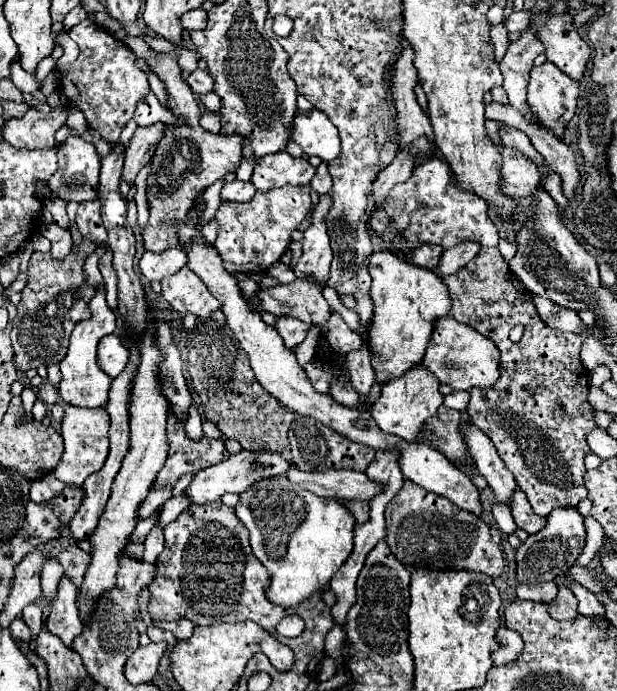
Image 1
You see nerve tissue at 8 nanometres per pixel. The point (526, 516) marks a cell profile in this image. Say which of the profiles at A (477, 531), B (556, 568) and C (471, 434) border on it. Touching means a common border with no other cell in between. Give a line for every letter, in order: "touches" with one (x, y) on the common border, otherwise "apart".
A: apart
B: touches (541, 529)
C: touches (512, 494)

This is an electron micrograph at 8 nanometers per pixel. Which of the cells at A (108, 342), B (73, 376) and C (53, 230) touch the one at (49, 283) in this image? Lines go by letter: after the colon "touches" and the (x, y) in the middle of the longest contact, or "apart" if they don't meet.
A: apart
B: touches (86, 304)
C: touches (58, 259)

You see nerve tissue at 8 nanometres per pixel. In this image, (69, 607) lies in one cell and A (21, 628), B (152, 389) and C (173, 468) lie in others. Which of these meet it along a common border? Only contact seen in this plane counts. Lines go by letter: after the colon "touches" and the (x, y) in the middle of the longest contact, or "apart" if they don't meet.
A: apart
B: touches (78, 610)
C: apart

